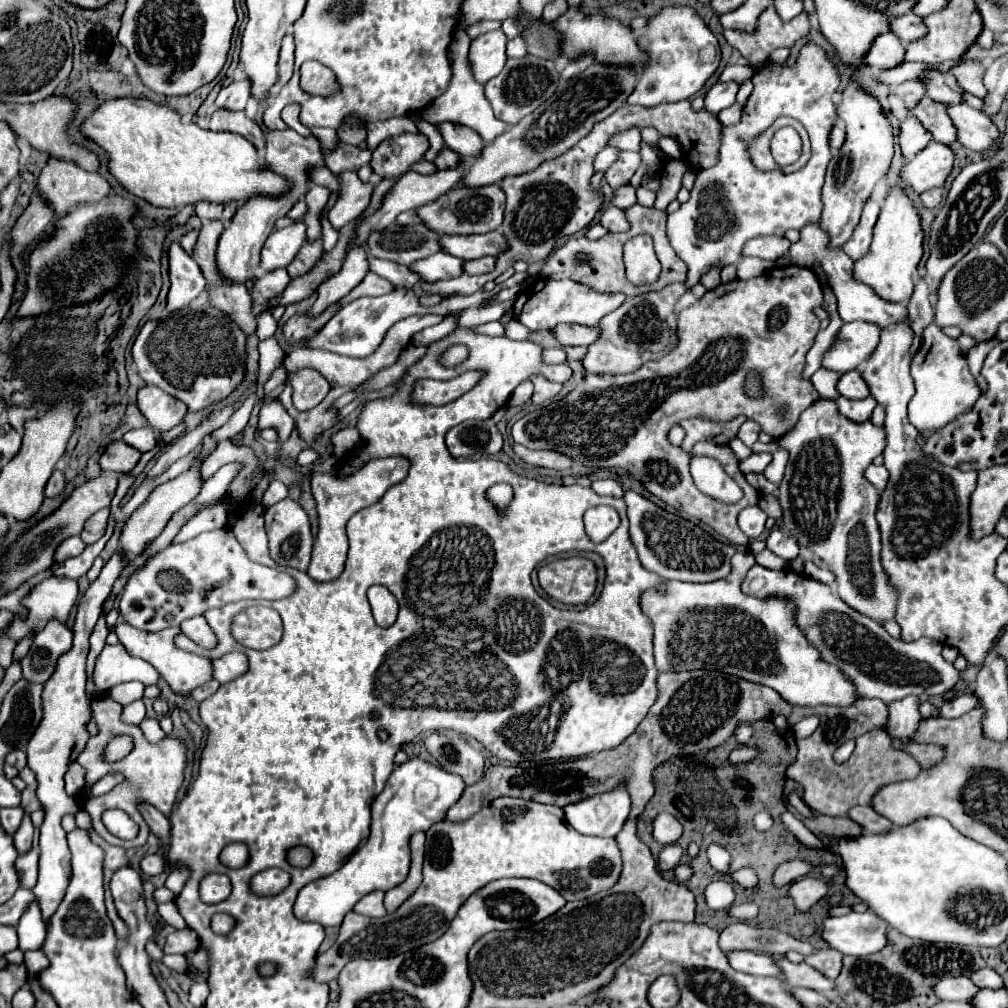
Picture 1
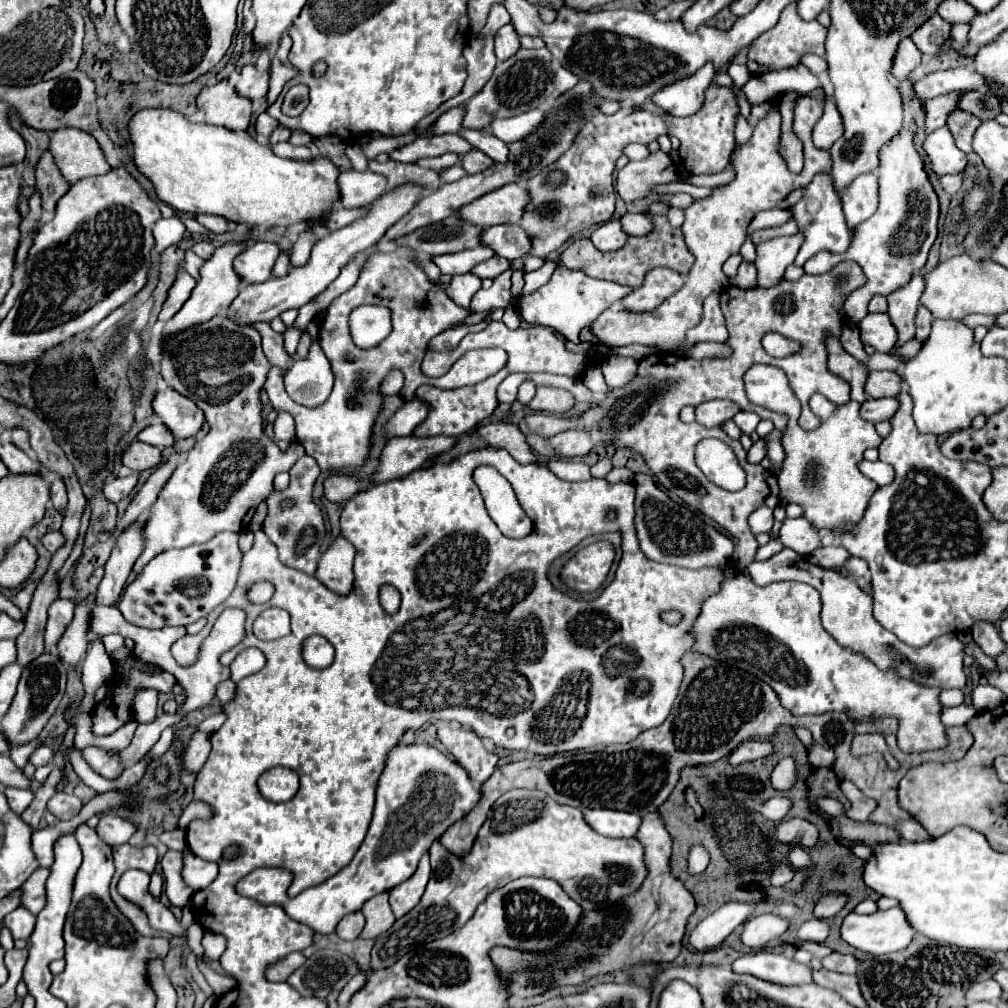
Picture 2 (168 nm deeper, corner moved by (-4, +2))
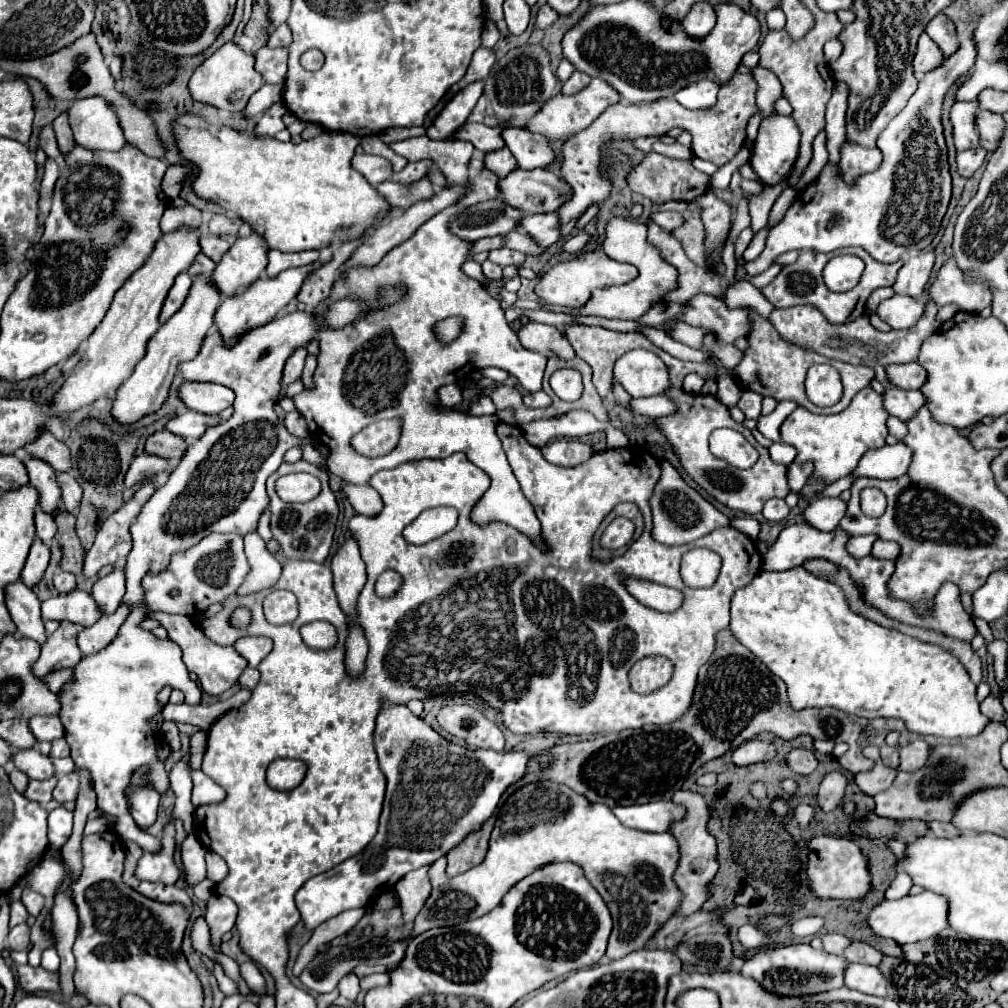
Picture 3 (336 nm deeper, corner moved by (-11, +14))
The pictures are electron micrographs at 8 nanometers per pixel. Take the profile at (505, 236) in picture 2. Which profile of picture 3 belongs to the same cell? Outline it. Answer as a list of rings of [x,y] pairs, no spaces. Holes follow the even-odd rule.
[[[538,213],[538,215],[524,215],[518,221],[518,231],[528,233],[536,245],[550,247],[560,239],[560,223],[556,213]]]

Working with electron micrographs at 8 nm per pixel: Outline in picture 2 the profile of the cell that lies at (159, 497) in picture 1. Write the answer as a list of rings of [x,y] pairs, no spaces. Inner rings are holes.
[[[143,519],[125,529],[105,563],[105,577],[97,587],[95,605],[115,605],[123,593],[127,577],[131,575],[133,561],[143,551]]]

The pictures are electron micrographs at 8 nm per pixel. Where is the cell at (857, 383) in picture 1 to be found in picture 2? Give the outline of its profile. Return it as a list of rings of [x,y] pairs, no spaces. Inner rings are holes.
[[[871,371],[865,383],[865,393],[873,399],[897,397],[903,389],[903,379],[895,371]]]

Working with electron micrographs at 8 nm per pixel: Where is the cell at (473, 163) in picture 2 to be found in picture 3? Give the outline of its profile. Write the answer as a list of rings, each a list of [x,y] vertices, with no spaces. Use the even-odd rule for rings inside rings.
[[[502,147],[502,149],[498,149],[498,151],[486,153],[486,157],[484,157],[484,167],[490,169],[492,173],[496,173],[498,177],[506,177],[506,175],[516,167],[516,161],[514,161],[514,155],[510,153],[510,149]]]

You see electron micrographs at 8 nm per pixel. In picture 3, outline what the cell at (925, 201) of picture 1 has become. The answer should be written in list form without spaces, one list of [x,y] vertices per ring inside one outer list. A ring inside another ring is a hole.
[[[982,147],[970,149],[970,151],[962,151],[962,153],[956,157],[958,173],[960,173],[962,177],[972,177],[974,171],[984,163],[984,157],[986,157],[986,151],[984,151]]]

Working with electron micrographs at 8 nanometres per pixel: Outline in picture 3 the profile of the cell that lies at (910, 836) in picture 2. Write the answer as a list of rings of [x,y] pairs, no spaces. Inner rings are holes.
[[[930,821],[930,833],[936,837],[954,837],[960,833],[960,829],[956,829],[952,823],[942,823],[942,821]]]

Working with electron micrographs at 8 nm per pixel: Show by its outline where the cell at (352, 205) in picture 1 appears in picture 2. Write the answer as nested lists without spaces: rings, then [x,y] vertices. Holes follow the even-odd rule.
[[[343,171],[339,175],[341,203],[345,207],[365,207],[387,191],[387,179],[373,171]]]

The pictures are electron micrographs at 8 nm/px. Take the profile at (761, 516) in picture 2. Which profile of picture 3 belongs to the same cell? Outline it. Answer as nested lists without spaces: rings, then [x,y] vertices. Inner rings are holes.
[[[768,499],[764,503],[764,509],[762,509],[764,519],[770,521],[770,523],[782,521],[788,513],[790,513],[790,507],[784,503],[784,499]]]

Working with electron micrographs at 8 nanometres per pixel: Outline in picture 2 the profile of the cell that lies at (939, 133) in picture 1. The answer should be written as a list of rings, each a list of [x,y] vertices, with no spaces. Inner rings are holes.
[[[955,109],[951,113],[951,117],[947,119],[947,125],[955,137],[955,143],[961,151],[965,153],[971,153],[973,147],[971,147],[971,141],[973,141],[973,133],[975,129],[981,125],[981,119],[973,117],[971,113],[967,111],[961,111],[961,109]]]

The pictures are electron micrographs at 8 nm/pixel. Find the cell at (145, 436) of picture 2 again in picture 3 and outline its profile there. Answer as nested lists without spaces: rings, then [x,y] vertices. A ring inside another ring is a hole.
[[[184,411],[166,423],[166,429],[180,437],[200,437],[208,427],[216,425],[216,417],[206,417],[204,413]]]

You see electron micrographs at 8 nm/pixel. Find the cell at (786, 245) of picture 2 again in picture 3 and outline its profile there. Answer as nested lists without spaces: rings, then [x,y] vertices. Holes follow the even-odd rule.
[[[968,29],[960,47],[920,79],[908,105],[880,133],[878,149],[884,155],[882,167],[860,177],[856,185],[846,185],[840,173],[826,165],[820,177],[800,191],[798,201],[790,207],[786,217],[768,231],[766,249],[760,257],[744,265],[748,277],[764,273],[782,253],[792,249],[830,253],[834,249],[858,245],[880,263],[894,263],[908,251],[926,249],[940,229],[952,191],[948,151],[940,125],[942,99],[950,85],[974,65],[974,57],[976,43],[972,29]]]

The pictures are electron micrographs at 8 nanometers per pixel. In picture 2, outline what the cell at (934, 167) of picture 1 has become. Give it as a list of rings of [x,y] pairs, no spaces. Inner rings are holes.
[[[947,125],[943,129],[935,129],[935,133],[927,135],[925,151],[931,157],[933,171],[941,177],[947,173],[959,173],[967,165],[967,155],[955,145],[955,139]]]

